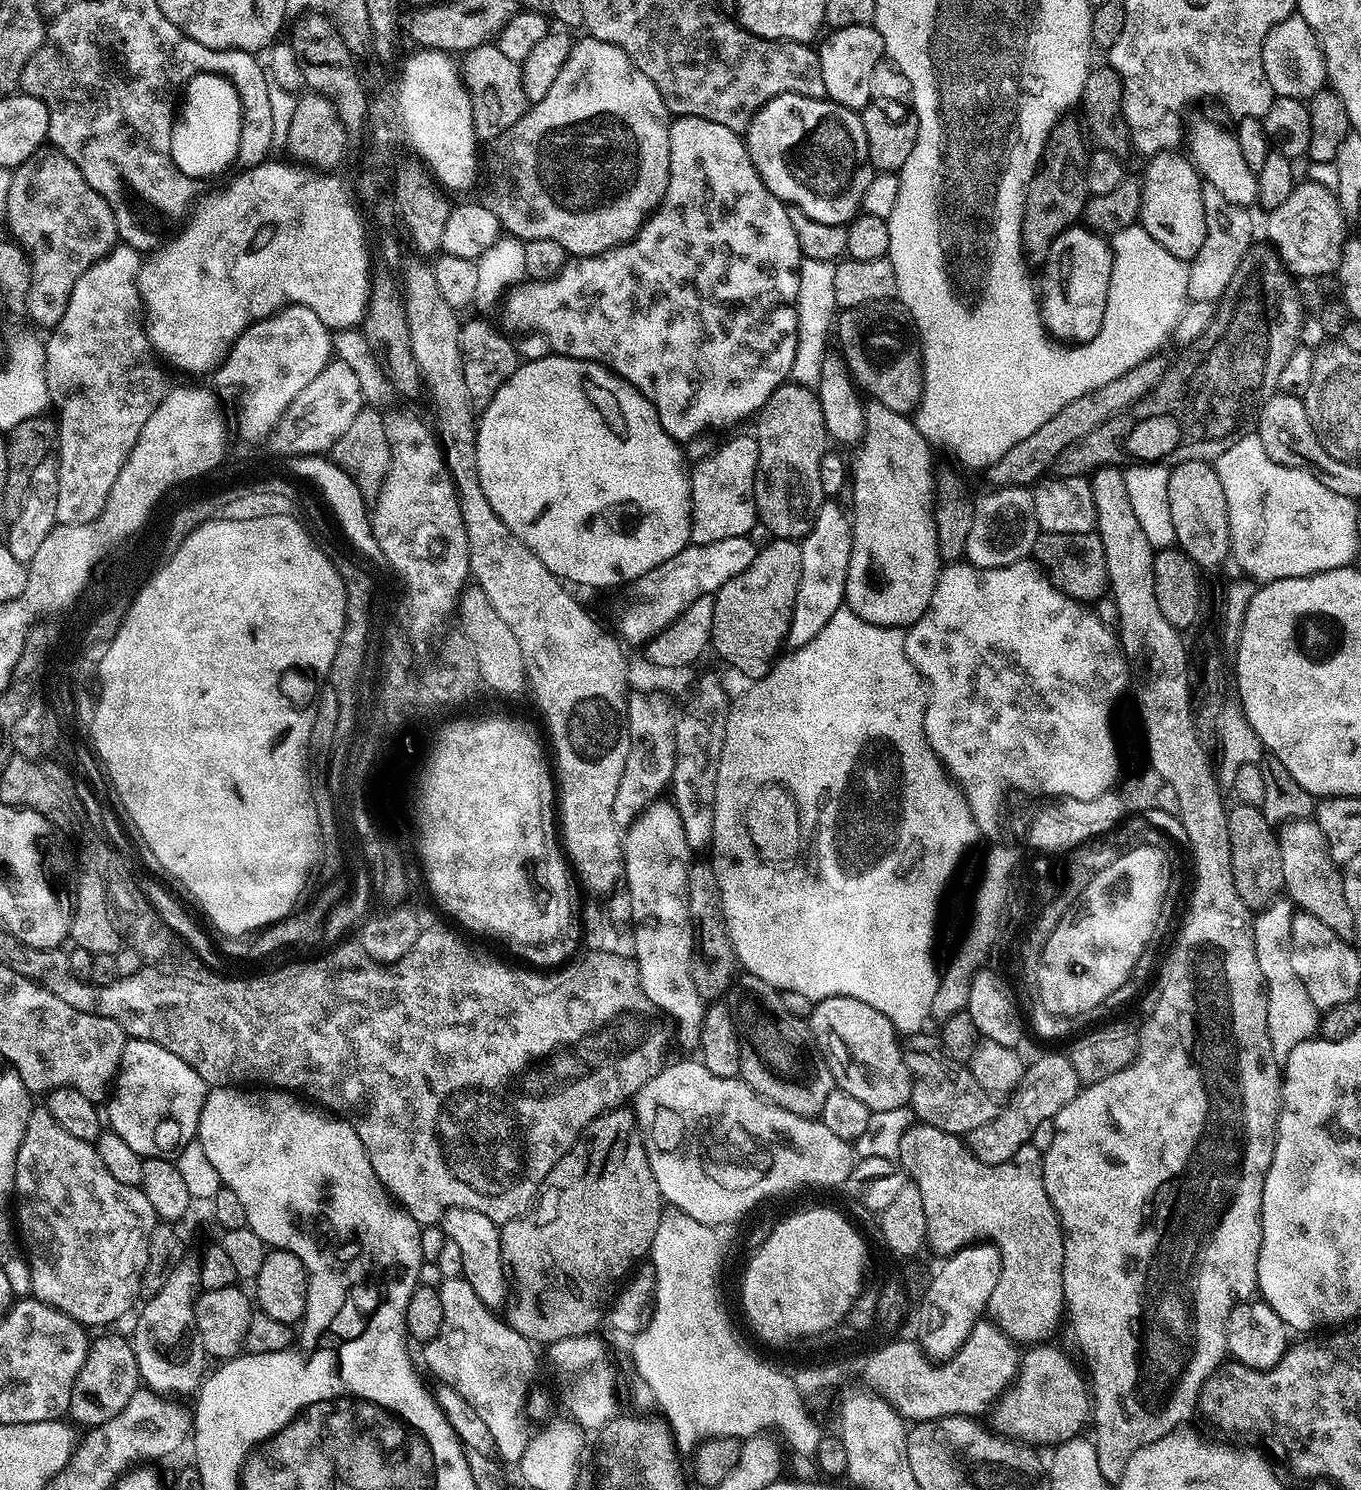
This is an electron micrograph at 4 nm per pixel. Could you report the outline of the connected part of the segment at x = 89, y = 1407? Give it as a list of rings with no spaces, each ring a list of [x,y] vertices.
[[[100,1336],[88,1346],[88,1357],[74,1382],[74,1390],[70,1398],[68,1411],[77,1425],[93,1424],[99,1426],[110,1422],[114,1414],[134,1398],[136,1389],[141,1387],[138,1362],[135,1361],[132,1341],[124,1336]]]

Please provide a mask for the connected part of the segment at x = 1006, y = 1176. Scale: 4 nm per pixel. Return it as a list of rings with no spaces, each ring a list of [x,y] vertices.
[[[912,1123],[902,1136],[901,1150],[898,1157],[899,1167],[903,1168],[908,1174],[909,1181],[916,1185],[918,1194],[922,1194],[922,1206],[926,1210],[926,1228],[928,1230],[927,1245],[933,1248],[940,1255],[940,1258],[947,1258],[960,1248],[966,1248],[969,1244],[975,1242],[991,1242],[995,1244],[996,1249],[1000,1251],[1000,1273],[998,1274],[998,1286],[994,1286],[994,1294],[990,1294],[987,1315],[991,1317],[997,1328],[1002,1329],[1013,1342],[1020,1340],[1032,1340],[1028,1342],[1044,1342],[1049,1339],[1048,1335],[1060,1324],[1060,1316],[1065,1315],[1064,1306],[1064,1287],[1062,1286],[1062,1266],[1064,1265],[1064,1231],[1060,1228],[1060,1219],[1046,1194],[1044,1185],[1044,1158],[1042,1153],[1036,1149],[1030,1142],[1014,1154],[1012,1160],[1007,1160],[1001,1164],[987,1164],[978,1158],[968,1149],[967,1143],[961,1137],[950,1134],[946,1130],[938,1130],[938,1126]]]

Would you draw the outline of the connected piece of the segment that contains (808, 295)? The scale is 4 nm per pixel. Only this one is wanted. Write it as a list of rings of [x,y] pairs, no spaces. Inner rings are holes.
[[[801,257],[801,260],[800,260],[799,278],[798,278],[798,298],[796,299],[796,313],[798,314],[798,342],[796,343],[796,346],[795,346],[794,365],[791,366],[791,374],[790,374],[790,378],[797,384],[806,384],[809,386],[814,386],[817,383],[817,381],[820,380],[822,362],[824,361],[824,358],[828,354],[828,349],[826,349],[826,346],[828,344],[828,336],[830,340],[830,331],[831,331],[831,328],[833,327],[834,319],[837,311],[837,306],[836,306],[837,299],[835,297],[835,291],[834,291],[834,279],[835,279],[834,270],[835,269],[836,269],[836,264],[830,260],[806,259],[804,257]]]

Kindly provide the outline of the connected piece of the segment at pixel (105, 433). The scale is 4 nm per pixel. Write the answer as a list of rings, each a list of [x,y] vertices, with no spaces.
[[[120,242],[98,262],[94,262],[74,282],[66,314],[51,329],[45,343],[45,376],[51,407],[58,417],[58,514],[61,524],[88,524],[100,511],[118,482],[118,474],[142,434],[142,426],[158,410],[170,391],[165,365],[148,336],[146,307],[140,296],[141,253]]]

